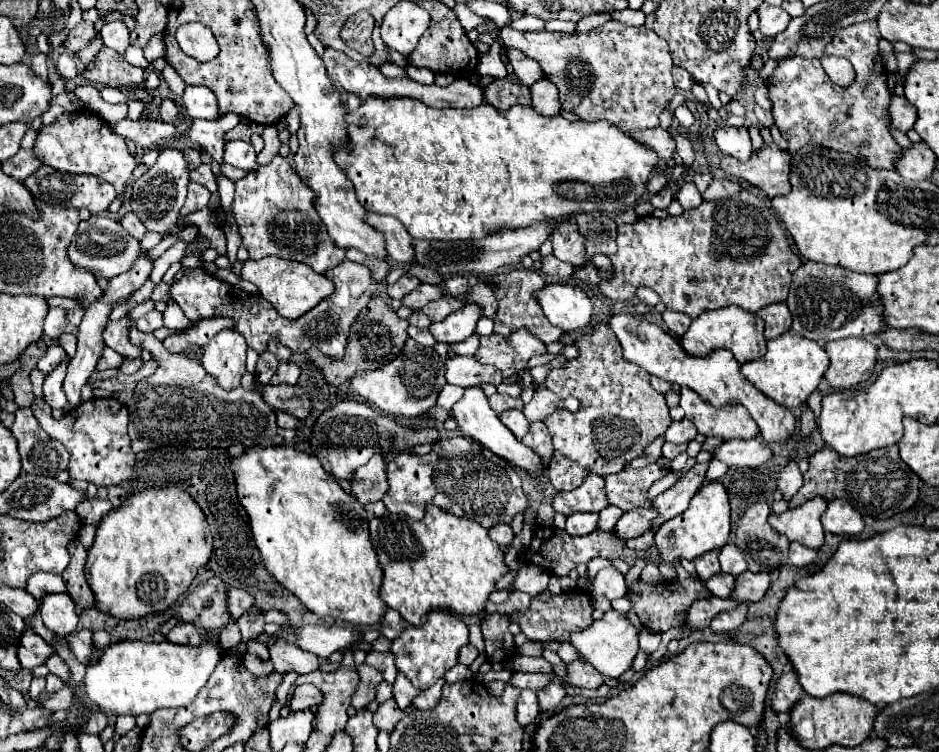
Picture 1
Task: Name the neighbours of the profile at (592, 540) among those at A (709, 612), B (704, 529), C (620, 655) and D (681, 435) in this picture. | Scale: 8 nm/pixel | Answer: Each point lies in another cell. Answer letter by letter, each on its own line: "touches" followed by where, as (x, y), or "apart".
A: apart
B: touches (657, 551)
C: apart
D: apart

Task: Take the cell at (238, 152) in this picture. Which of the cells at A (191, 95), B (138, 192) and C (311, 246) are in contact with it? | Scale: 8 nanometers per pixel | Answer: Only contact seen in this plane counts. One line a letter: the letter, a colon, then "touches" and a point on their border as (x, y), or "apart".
A: apart
B: apart
C: touches (254, 171)

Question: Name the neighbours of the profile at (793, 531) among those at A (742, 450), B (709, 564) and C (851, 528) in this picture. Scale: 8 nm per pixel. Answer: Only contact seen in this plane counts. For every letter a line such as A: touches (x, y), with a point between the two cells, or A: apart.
A: apart
B: apart
C: touches (820, 518)

